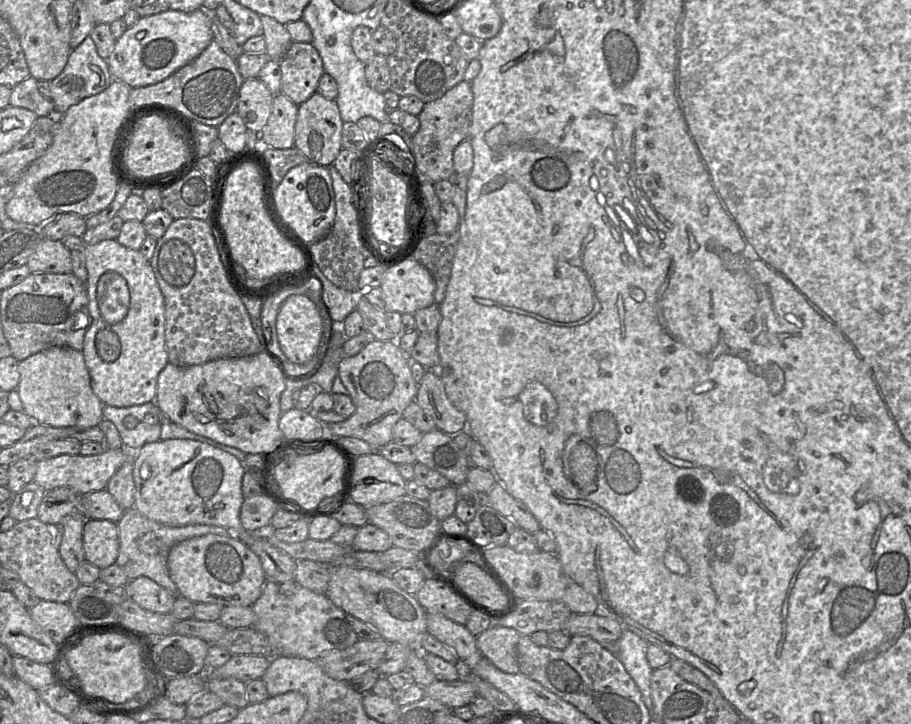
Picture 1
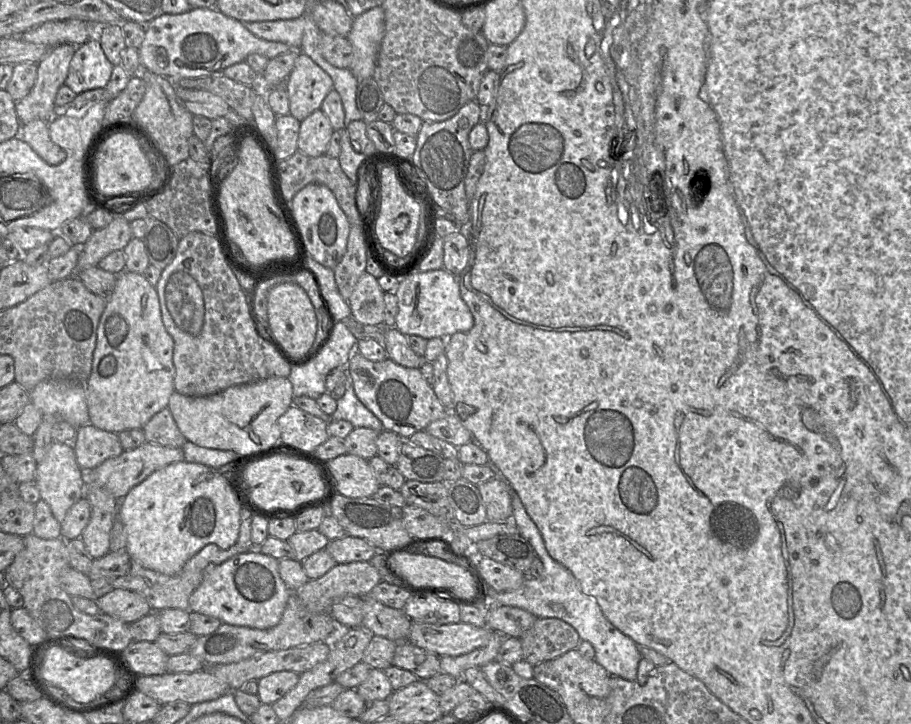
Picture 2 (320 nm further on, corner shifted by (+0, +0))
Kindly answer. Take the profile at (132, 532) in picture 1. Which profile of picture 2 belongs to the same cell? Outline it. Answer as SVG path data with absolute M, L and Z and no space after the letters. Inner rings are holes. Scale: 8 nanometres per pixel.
M238 543L229 549L221 549L215 544L208 544L191 557L178 574L169 576L143 567L128 554L126 549L121 549L116 552L108 552L101 558L93 559L86 575L90 580L104 579L114 589L126 589L138 593L147 600L153 612L164 609L189 610L189 598L200 585L205 568L209 565L221 564L229 558L246 551L249 551L247 547L241 547Z

